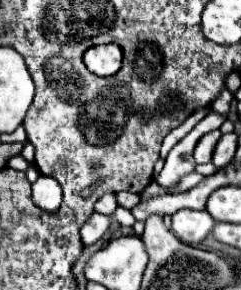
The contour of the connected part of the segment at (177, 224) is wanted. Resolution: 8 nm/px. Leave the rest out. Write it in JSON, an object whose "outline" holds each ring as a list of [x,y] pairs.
{"outline":[[[181,209],[173,215],[173,231],[175,235],[191,245],[201,243],[213,229],[215,219],[203,209],[203,211],[195,211],[195,209]]]}

